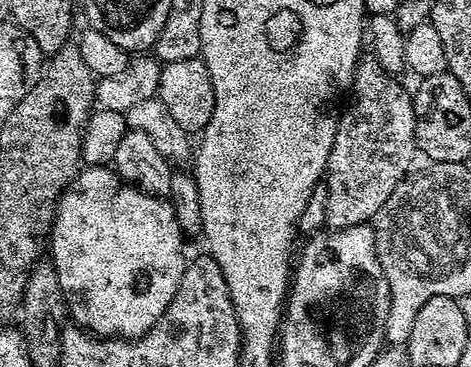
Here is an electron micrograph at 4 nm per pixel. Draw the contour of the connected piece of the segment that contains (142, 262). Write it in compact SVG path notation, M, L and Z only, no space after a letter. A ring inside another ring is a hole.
M110 165L87 166L80 169L79 173L71 179L69 188L64 189L63 193L59 195L59 201L55 204L55 222L51 226L49 235L49 254L51 250L49 258L61 280L64 295L71 297L72 294L73 297L83 301L83 306L87 309L93 325L100 326L103 329L100 331L106 332L108 335L134 340L140 338L145 332L149 332L149 328L153 328L153 324L157 324L157 320L165 312L165 308L169 308L169 300L173 300L173 296L177 292L177 284L181 284L183 275L185 265L183 242L185 243L185 235L175 219L175 209L172 208L166 197L147 194L144 190L137 189L131 183L123 181Z

